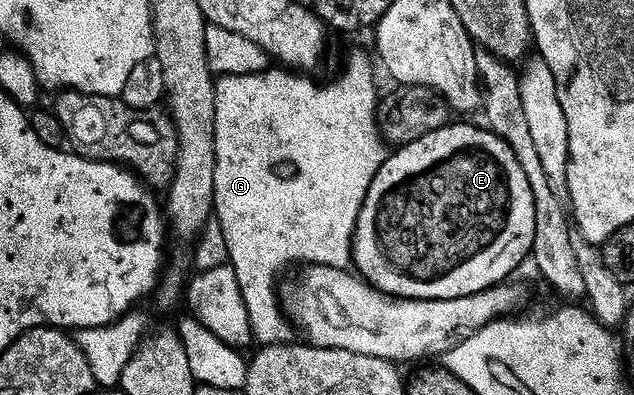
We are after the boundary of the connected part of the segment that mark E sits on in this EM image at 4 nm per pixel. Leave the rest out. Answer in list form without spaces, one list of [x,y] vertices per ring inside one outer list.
[[[451,121],[432,133],[424,133],[424,137],[416,141],[401,144],[387,154],[376,177],[372,177],[372,185],[368,185],[368,193],[358,210],[352,240],[352,263],[355,268],[358,266],[357,274],[384,295],[399,299],[451,299],[497,287],[499,283],[509,280],[509,275],[530,255],[534,236],[535,201],[528,177],[524,177],[524,169],[520,169],[520,161],[516,161],[510,146],[485,126],[473,127],[470,123]]]

